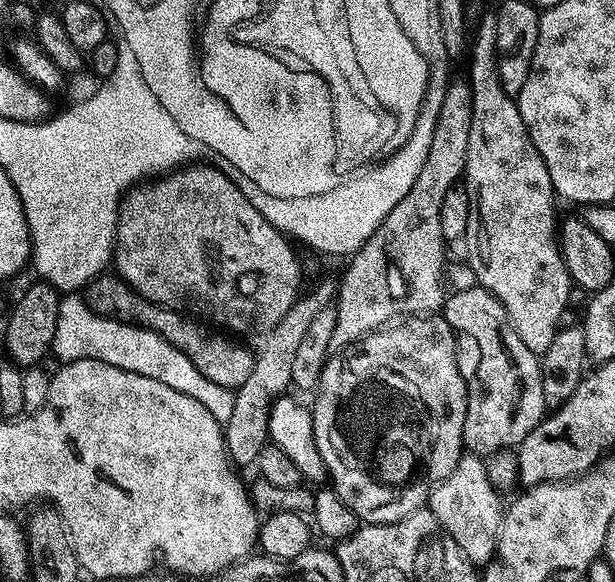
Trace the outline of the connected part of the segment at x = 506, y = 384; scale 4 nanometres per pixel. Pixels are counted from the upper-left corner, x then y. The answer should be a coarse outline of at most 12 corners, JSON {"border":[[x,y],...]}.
{"border":[[484,287],[440,314],[478,349],[463,447],[517,447],[548,413],[542,363]]}

